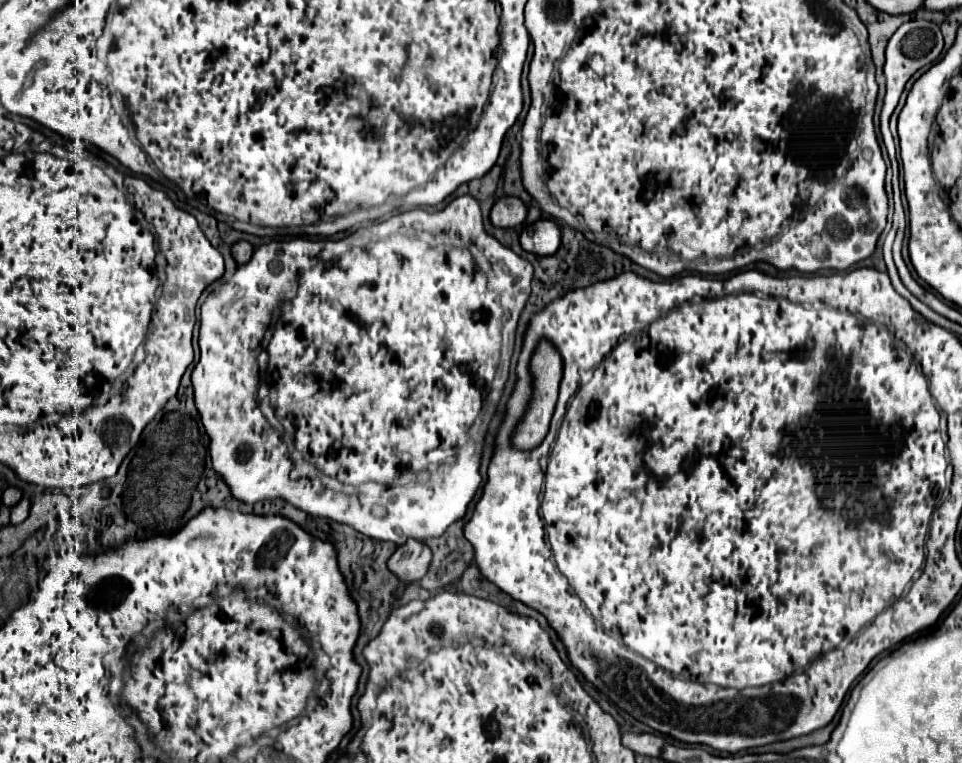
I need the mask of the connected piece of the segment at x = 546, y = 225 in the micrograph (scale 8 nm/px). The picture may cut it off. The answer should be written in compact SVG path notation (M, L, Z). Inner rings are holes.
M541 218L521 232L521 248L525 252L533 252L539 256L551 256L561 246L561 228L549 220Z

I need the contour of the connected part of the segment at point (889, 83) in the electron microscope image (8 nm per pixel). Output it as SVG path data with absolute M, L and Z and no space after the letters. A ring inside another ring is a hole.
M911 20L903 26L899 26L899 30L891 36L889 44L887 44L885 50L885 78L886 78L886 94L883 102L883 110L880 115L880 133L883 143L887 149L888 157L891 162L892 168L892 188L893 188L893 200L894 200L894 214L892 227L897 232L897 227L902 223L907 222L906 214L902 205L901 190L899 186L899 163L896 156L896 146L893 140L892 133L890 131L889 122L897 102L899 102L899 96L907 84L907 80L923 66L927 64L933 64L939 54L943 50L943 36L941 36L941 30L937 28L935 22L927 22L927 20Z

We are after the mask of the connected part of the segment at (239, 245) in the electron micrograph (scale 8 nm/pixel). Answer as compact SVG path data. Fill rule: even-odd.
M241 240L241 242L235 242L235 244L231 246L231 252L233 252L233 258L237 260L237 264L245 264L247 260L251 260L253 246L251 246L249 242Z

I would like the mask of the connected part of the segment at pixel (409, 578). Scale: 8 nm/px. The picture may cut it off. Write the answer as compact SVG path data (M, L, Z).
M407 540L389 558L389 568L399 576L399 580L411 584L421 582L431 564L431 548L419 540Z

